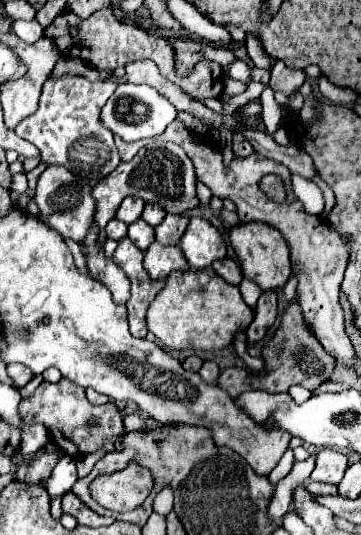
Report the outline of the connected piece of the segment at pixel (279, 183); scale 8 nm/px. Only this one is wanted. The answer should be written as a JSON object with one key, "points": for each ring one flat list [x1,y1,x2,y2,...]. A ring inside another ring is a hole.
{"points":[[265,175,261,181,259,181,259,187,263,189,263,193,267,197,271,197,271,201,275,203,283,203,287,197,285,197,285,185,283,185,283,179,277,177,277,175]]}

